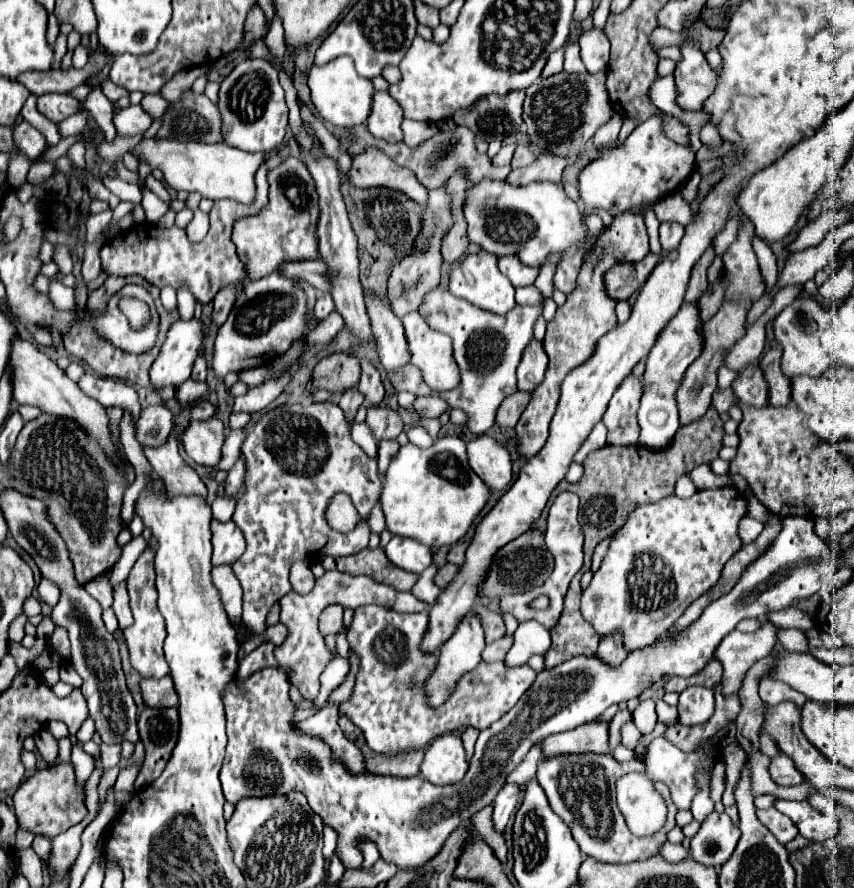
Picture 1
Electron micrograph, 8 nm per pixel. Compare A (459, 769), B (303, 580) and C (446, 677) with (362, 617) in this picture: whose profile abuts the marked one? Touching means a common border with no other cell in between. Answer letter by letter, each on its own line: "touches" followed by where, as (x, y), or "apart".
A: touches (439, 736)
B: apart
C: touches (454, 686)

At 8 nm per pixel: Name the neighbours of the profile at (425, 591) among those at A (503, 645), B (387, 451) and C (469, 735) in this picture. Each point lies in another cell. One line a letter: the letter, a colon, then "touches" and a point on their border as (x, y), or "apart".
A: apart
B: apart
C: apart

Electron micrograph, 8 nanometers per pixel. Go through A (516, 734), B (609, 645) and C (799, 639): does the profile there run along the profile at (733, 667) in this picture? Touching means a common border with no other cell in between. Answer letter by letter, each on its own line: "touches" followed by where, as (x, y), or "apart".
A: touches (721, 641)
B: apart
C: touches (777, 637)

